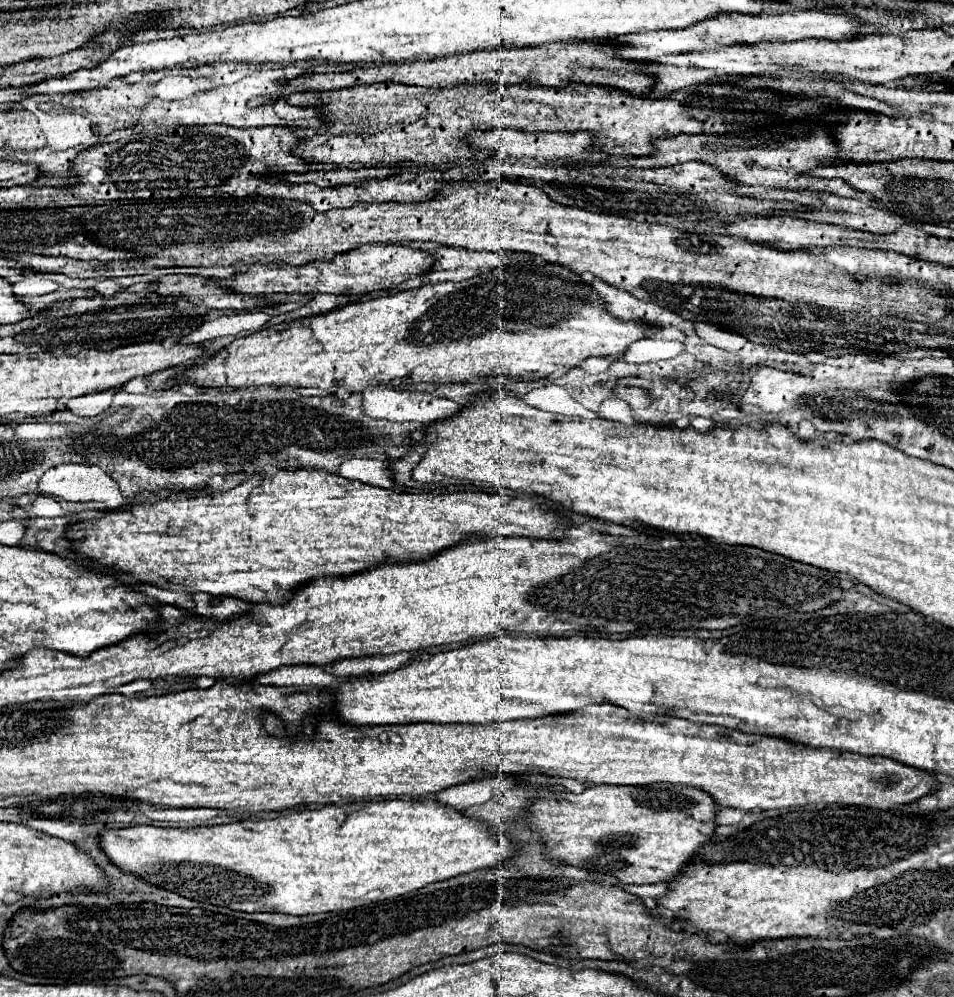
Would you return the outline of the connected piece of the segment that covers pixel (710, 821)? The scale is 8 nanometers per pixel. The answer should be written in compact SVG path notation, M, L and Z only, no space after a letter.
M595 785L583 793L555 793L551 797L537 799L531 805L527 825L537 829L547 839L547 855L567 865L585 867L599 873L615 875L621 883L659 883L673 881L699 849L715 835L717 813L721 807L703 789L689 785L641 785L641 787L609 787Z

